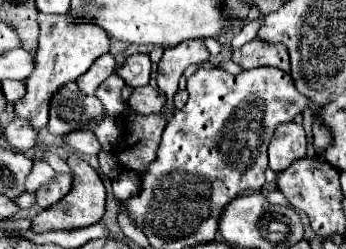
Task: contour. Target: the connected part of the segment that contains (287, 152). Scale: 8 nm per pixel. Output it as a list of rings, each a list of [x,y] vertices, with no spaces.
[[[296,122],[280,124],[270,140],[268,158],[274,172],[286,170],[294,160],[306,156],[306,134],[304,128]]]

